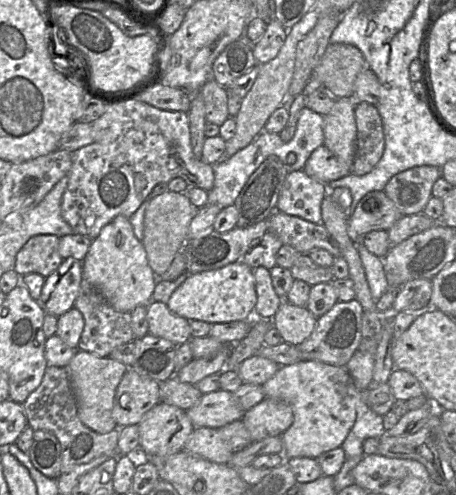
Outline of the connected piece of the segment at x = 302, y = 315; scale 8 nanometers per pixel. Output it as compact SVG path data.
M283 300L271 321L282 336L282 342L297 346L311 335L317 320L306 306L299 307Z

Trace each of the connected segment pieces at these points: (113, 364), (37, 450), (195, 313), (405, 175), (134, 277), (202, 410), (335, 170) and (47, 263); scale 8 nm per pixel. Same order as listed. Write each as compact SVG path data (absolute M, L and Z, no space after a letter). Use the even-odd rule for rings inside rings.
M77 350L65 369L75 395L80 421L98 434L107 434L117 429L117 424L112 416L114 397L128 367L109 357L97 357L88 352Z
M34 431L28 456L33 466L44 476L57 479L61 475L61 445L52 433Z
M237 261L215 270L189 275L173 292L166 305L172 313L189 321L200 320L215 324L249 321L254 316L256 302L253 269Z
M416 166L391 177L384 192L403 216L418 214L432 197L433 184L440 177L439 167Z
M118 215L92 240L88 253L81 261L82 278L92 285L118 312L132 312L137 306L147 306L158 277L149 266L147 254L133 232L129 218Z
M221 389L203 394L194 406L186 410L186 414L195 428L215 429L241 420L245 412L235 400L232 392Z
M321 145L312 152L303 171L327 185L350 174L351 168L343 165L325 145Z
M56 235L31 237L17 253L13 270L20 276L36 273L48 277L63 261L58 247L59 237Z

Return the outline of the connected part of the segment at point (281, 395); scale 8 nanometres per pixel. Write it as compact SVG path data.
M301 360L279 366L277 372L262 387L265 398L282 401L293 411L293 423L281 434L282 454L285 459L294 457L317 459L323 453L341 447L356 421L356 404L361 392L356 388L345 366Z

